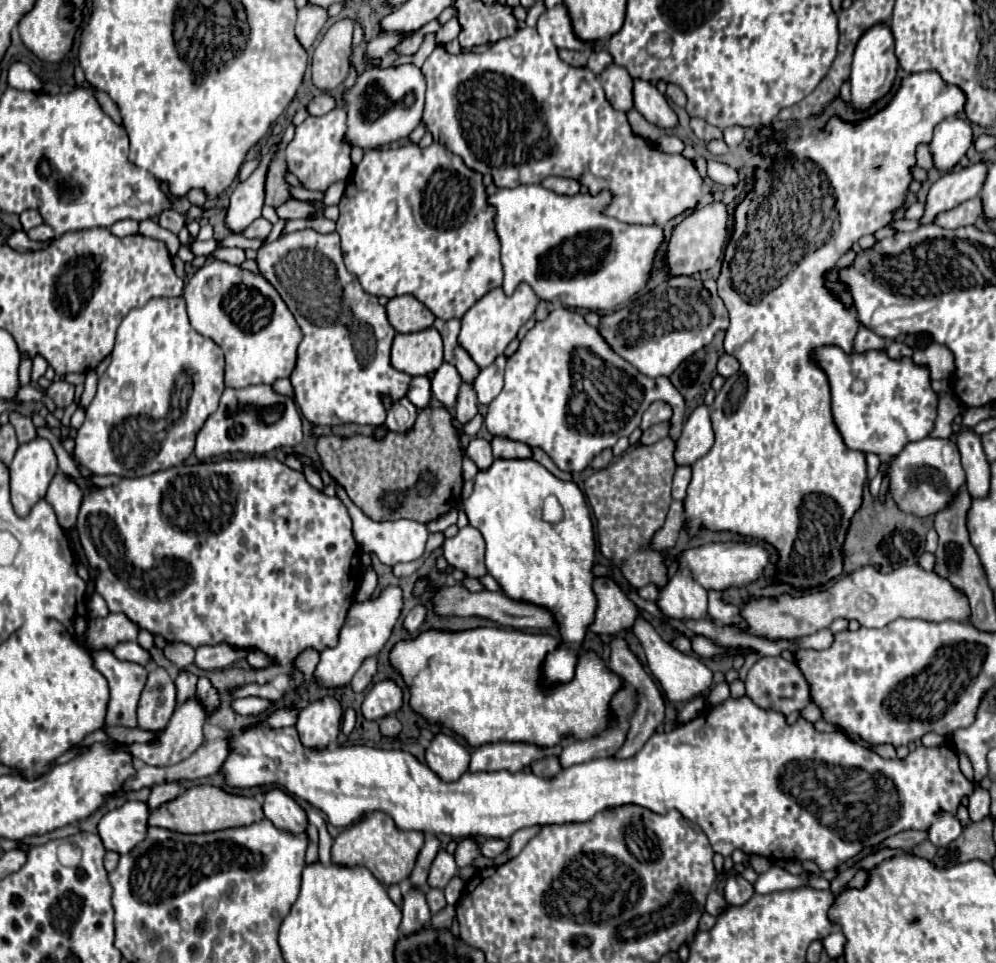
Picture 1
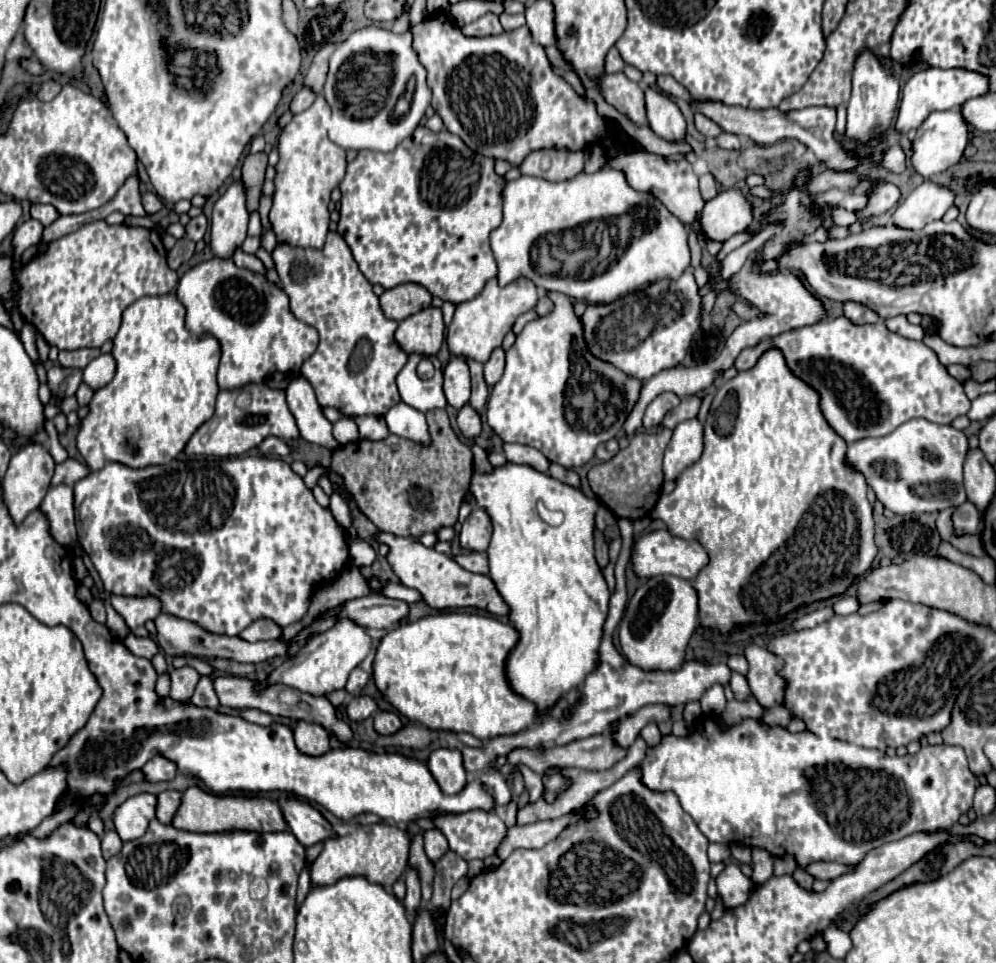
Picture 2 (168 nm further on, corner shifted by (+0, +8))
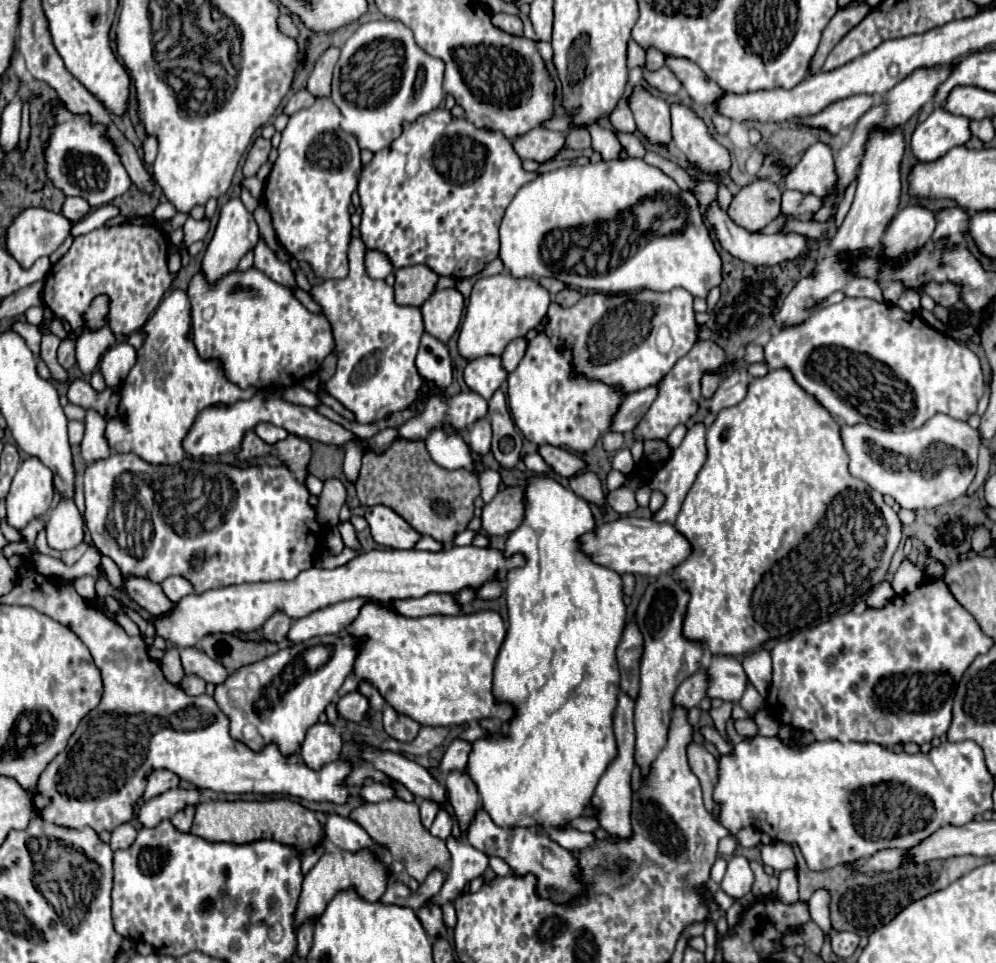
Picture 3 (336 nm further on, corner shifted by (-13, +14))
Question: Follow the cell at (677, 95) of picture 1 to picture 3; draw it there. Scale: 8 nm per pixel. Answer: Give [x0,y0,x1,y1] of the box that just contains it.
[646,66,682,94]

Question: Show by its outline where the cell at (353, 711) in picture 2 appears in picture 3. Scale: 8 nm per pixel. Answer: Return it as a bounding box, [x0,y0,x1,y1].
[338,692,370,722]

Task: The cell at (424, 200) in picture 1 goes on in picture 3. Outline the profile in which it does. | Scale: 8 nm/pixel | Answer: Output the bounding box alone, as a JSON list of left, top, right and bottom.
[358,118,536,280]

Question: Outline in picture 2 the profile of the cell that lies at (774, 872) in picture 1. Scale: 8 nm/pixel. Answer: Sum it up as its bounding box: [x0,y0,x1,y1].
[807,862,853,882]

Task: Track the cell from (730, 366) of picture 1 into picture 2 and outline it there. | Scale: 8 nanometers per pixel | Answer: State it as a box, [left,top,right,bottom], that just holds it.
[735,316,971,442]

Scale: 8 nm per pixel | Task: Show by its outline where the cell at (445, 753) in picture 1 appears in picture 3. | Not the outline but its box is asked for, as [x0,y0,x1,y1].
[446,770,478,832]

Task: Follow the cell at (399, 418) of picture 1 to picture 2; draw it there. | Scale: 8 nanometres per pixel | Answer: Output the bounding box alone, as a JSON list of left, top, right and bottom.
[385,402,431,446]

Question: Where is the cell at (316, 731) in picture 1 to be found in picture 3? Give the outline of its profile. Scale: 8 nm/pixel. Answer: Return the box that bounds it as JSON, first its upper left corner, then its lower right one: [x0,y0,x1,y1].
[300,722,342,770]

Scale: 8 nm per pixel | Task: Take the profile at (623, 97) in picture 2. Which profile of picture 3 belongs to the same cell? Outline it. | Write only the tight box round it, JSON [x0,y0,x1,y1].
[628,86,670,144]

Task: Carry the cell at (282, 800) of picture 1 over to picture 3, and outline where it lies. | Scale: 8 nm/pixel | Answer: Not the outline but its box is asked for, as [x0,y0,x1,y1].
[322,814,382,856]

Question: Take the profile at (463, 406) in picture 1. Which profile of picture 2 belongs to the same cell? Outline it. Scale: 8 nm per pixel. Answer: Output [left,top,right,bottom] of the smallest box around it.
[457,404,481,440]

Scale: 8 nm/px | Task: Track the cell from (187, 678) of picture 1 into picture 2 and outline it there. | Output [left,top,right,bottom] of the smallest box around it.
[169,666,199,702]

